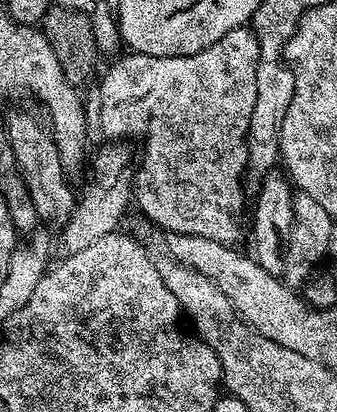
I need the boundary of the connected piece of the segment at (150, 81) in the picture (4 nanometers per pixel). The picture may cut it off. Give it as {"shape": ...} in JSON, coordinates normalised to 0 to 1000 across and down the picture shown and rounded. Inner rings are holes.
{"shape":[[[715,68],[685,73],[659,97],[623,107],[585,131],[552,136],[433,136],[430,131],[371,129],[347,138],[344,150],[309,180],[297,199],[291,235],[297,243],[297,291],[291,313],[312,325],[320,340],[392,340],[380,335],[418,335],[427,342],[427,376],[412,376],[398,434],[398,490],[415,498],[415,510],[463,549],[478,549],[499,568],[561,568],[599,573],[611,583],[653,587],[685,600],[700,578],[700,546],[724,519],[724,451],[730,405],[736,400],[736,362],[724,357],[724,340],[736,333],[742,272],[754,272],[754,243],[766,233],[766,146],[772,119],[766,97],[748,85],[745,70]]]}

